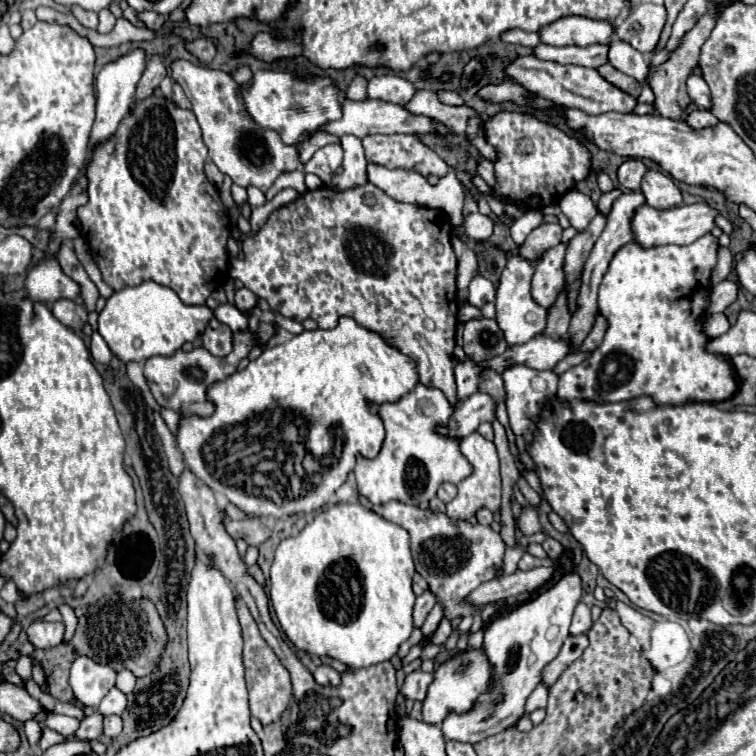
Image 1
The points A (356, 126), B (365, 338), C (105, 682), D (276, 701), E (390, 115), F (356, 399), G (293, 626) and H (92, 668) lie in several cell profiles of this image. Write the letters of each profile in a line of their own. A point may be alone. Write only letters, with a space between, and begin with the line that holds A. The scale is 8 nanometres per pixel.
A E
B F
C H
D
G

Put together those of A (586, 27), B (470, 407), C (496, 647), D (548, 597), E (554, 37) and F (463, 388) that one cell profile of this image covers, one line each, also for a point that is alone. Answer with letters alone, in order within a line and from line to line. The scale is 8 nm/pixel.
A E
B
C D
F

